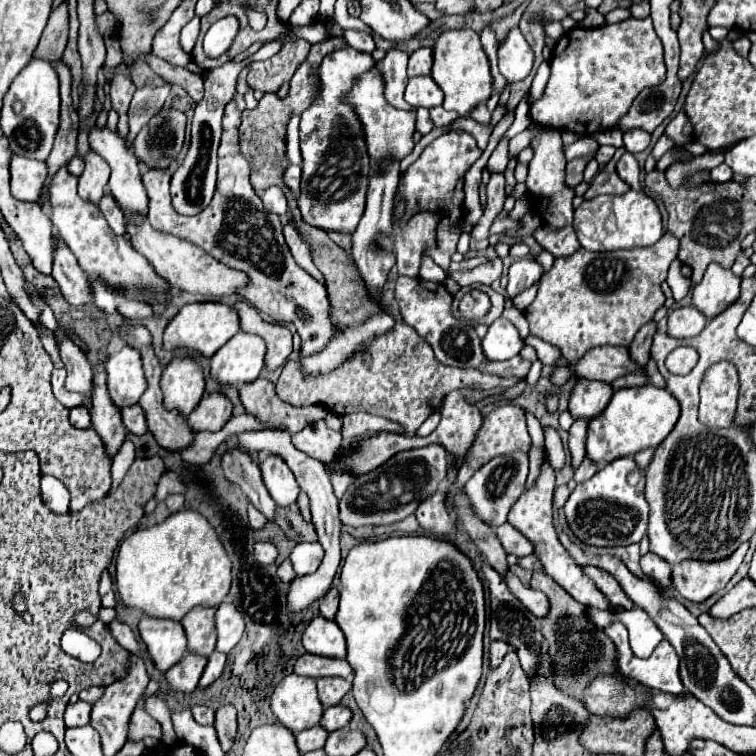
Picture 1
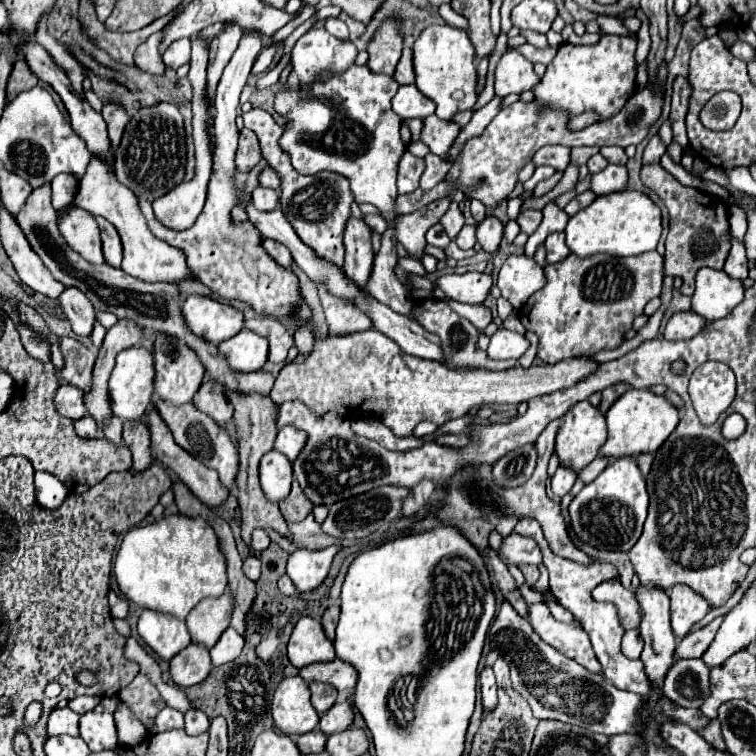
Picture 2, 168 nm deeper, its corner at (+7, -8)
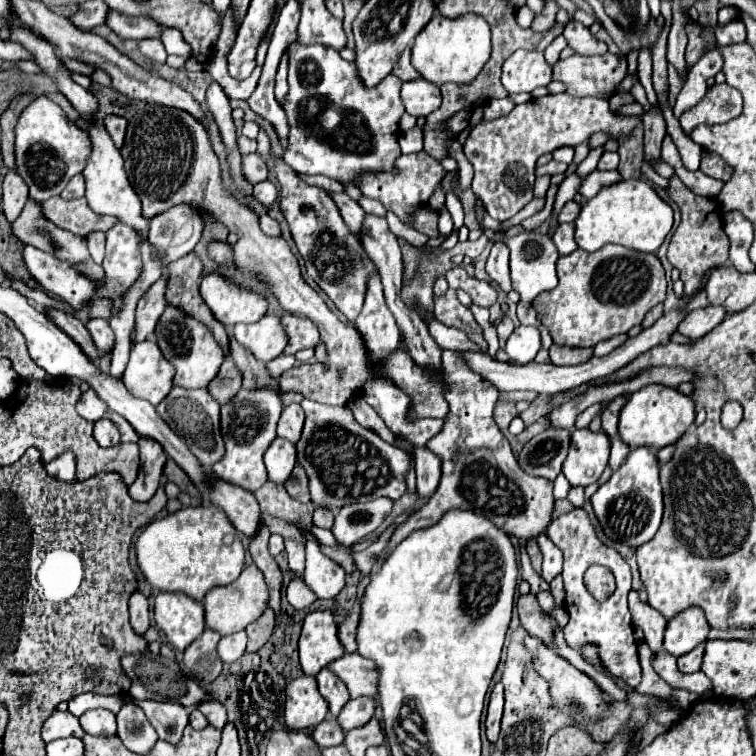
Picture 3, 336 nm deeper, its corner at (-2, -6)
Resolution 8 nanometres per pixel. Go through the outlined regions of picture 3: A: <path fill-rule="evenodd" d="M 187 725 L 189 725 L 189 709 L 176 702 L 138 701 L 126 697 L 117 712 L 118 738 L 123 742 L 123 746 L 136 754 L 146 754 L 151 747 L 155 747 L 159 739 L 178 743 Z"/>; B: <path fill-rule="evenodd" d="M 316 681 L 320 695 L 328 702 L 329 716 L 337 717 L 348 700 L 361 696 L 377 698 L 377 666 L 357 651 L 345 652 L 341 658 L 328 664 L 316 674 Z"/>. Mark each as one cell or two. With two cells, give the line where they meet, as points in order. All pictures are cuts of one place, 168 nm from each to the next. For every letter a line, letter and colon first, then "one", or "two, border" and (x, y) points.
A: two, border (134, 701), (141, 707), (147, 720), (155, 730), (158, 739)
B: two, border (327, 666), (345, 685), (351, 698)

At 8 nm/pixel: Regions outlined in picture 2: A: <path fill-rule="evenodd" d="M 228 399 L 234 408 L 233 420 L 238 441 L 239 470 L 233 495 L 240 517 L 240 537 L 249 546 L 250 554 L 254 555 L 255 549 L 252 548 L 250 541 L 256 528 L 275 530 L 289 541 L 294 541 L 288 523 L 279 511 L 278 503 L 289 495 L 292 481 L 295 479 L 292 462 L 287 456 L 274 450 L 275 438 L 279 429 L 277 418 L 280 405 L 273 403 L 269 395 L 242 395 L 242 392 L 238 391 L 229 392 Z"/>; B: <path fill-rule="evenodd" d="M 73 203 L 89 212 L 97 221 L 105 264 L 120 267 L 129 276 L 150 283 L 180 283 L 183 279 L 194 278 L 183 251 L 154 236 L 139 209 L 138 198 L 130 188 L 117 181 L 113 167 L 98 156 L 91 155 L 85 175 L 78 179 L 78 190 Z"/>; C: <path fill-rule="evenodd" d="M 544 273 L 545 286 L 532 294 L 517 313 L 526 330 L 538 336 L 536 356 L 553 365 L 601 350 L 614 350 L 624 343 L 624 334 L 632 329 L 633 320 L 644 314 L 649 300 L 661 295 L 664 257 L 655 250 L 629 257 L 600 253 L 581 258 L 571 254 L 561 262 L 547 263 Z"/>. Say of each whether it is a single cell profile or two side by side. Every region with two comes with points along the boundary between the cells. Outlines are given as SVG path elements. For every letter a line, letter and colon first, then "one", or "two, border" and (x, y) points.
A: two, border (273, 449), (271, 448), (259, 460), (258, 477), (260, 488), (271, 500), (277, 503)
B: two, border (93, 216), (101, 215), (116, 230), (121, 242), (120, 267)
C: one

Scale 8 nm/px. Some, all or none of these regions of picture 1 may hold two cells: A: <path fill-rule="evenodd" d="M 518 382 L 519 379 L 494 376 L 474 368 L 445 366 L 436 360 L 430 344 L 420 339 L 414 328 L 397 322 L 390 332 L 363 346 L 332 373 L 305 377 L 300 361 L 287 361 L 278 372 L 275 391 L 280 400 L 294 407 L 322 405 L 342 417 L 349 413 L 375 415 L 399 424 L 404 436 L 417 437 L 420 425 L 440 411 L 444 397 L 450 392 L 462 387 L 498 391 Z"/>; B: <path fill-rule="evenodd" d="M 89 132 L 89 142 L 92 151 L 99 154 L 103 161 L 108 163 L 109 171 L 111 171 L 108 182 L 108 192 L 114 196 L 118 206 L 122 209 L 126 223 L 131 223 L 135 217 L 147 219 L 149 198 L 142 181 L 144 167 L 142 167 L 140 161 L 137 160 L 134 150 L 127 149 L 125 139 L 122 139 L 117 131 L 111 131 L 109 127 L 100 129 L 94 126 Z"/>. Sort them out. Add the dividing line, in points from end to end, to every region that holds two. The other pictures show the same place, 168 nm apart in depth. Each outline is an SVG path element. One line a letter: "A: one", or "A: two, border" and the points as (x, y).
A: one
B: one

